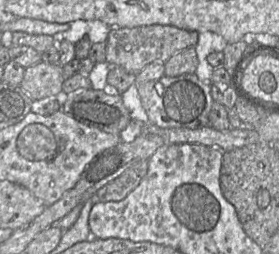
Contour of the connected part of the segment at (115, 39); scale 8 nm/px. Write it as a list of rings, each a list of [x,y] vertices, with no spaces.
[[[146,25],[133,28],[111,29],[106,44],[106,62],[131,73],[138,73],[154,61],[167,61],[178,51],[194,47],[199,33],[171,25]]]

